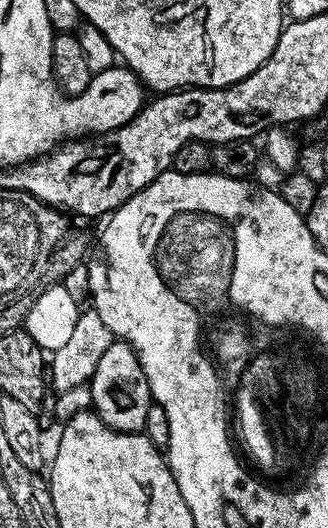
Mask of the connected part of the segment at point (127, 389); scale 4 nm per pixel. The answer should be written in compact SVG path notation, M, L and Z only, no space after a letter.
M115 340L103 352L103 360L95 368L91 379L93 386L92 409L101 417L103 424L124 434L144 431L147 408L154 405L153 394L149 391L147 376L137 359L137 353L126 342Z

